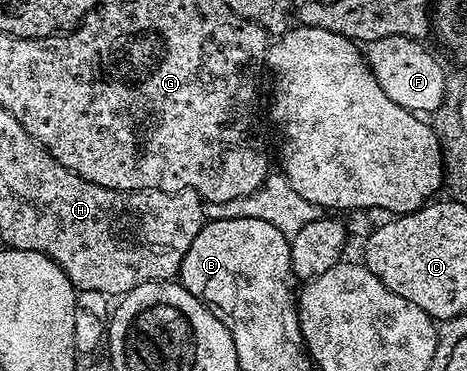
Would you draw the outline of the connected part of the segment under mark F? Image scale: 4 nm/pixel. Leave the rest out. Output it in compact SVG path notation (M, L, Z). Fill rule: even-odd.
M389 36L371 40L365 45L366 65L372 70L380 90L396 102L415 114L433 114L437 108L447 103L446 72L442 64L425 48L422 40L413 40L403 36Z

